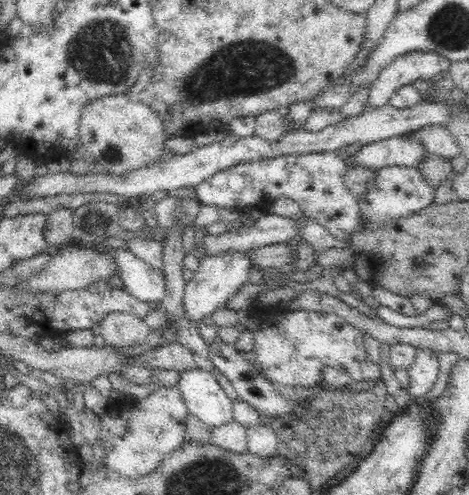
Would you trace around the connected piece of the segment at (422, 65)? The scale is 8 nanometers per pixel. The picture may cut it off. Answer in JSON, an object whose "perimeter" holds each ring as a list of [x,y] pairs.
{"perimeter":[[[410,51],[399,55],[377,77],[368,92],[367,106],[382,107],[401,87],[417,79],[438,78],[449,70],[452,61],[434,51]]]}

